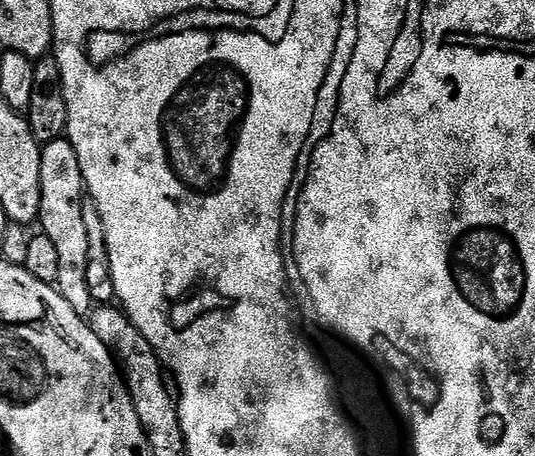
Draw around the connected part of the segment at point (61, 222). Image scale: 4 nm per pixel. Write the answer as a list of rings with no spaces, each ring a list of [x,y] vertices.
[[[63,136],[45,143],[40,156],[40,212],[37,225],[41,233],[46,234],[56,248],[60,264],[60,276],[56,283],[58,294],[64,296],[68,304],[72,304],[72,312],[83,316],[89,315],[92,310],[92,303],[88,296],[88,231],[84,228],[84,208],[82,207],[85,194],[86,181],[80,172],[80,160],[76,156],[76,148],[70,139]]]

